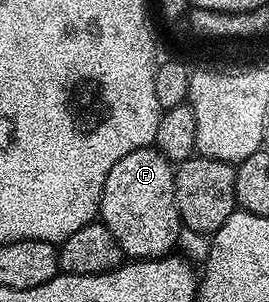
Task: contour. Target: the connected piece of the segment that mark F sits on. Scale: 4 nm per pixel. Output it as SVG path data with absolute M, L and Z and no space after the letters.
M156 147L137 149L118 160L116 167L108 171L108 179L102 181L102 198L98 204L100 220L103 225L116 235L123 254L127 258L147 261L150 257L164 257L178 241L178 208L176 207L176 183L174 182L175 166Z

